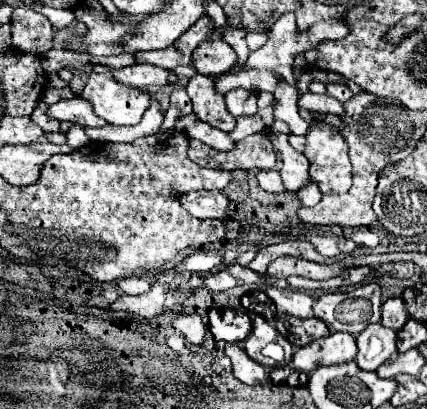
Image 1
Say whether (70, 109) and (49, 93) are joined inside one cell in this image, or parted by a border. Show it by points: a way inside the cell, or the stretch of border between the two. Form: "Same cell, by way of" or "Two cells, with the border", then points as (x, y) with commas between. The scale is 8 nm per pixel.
Two cells, with the border (46, 106), (55, 104), (56, 102), (60, 102), (60, 100), (72, 99), (75, 97)

